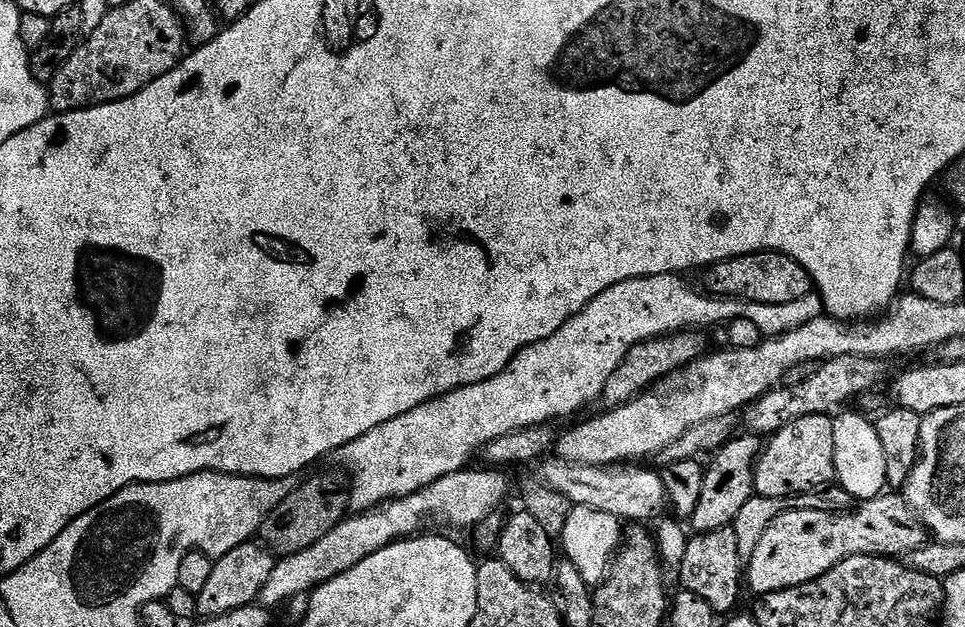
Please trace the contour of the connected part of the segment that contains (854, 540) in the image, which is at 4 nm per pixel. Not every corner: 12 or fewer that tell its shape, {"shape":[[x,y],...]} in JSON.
{"shape":[[900,494],[775,516],[746,562],[759,598],[930,533]]}

